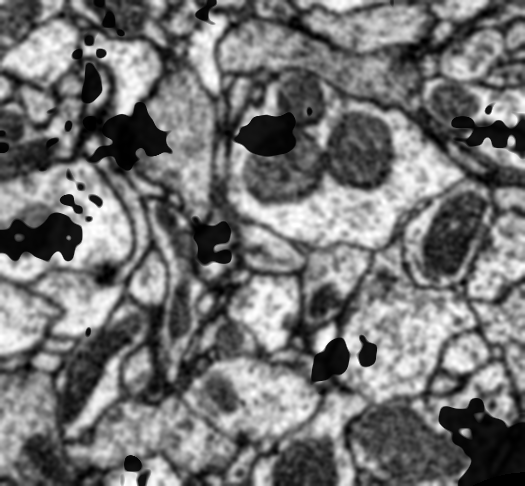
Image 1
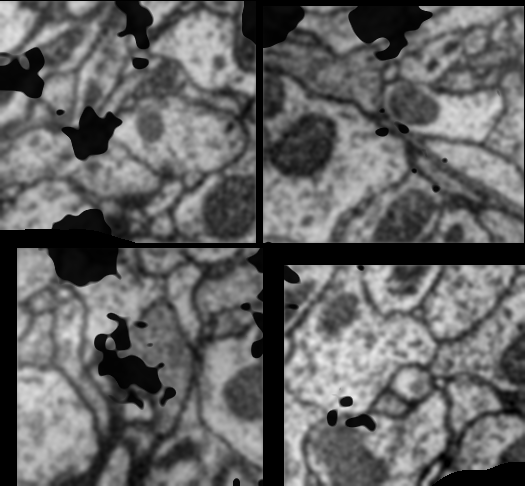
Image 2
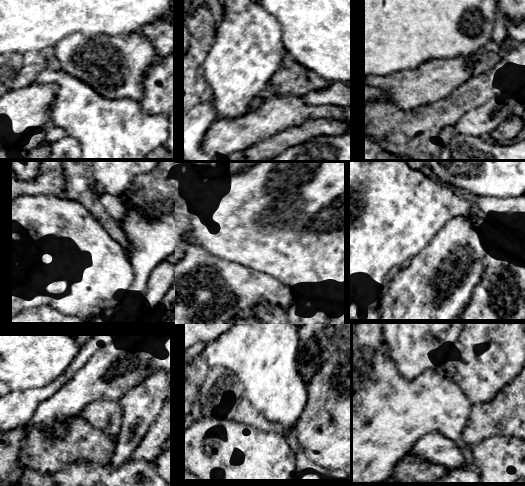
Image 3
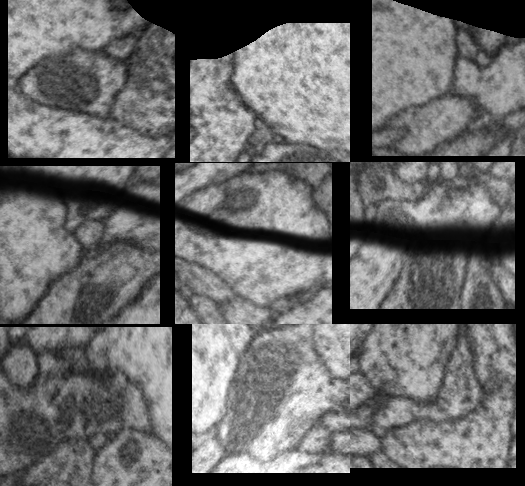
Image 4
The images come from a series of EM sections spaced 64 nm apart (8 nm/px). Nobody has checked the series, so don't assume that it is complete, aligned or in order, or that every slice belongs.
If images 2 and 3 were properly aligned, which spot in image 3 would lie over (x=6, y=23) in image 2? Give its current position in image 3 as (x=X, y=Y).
(x=54, y=354)

